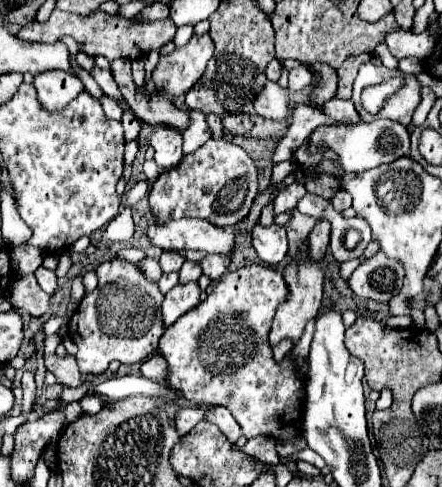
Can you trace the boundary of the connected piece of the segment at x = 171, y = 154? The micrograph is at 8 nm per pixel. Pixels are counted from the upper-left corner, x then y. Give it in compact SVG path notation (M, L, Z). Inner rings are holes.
M170 126L160 128L152 134L150 144L156 150L156 154L154 154L156 164L164 170L172 168L174 164L178 164L182 160L182 134L180 134L180 130L174 130Z

